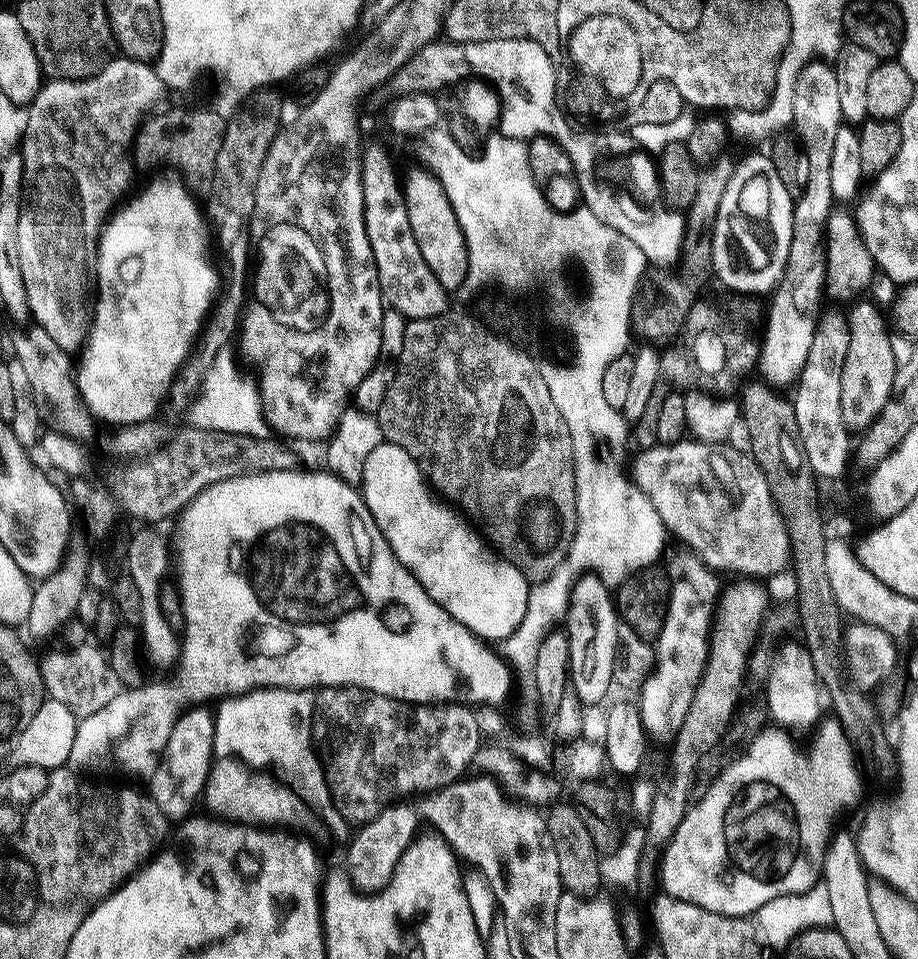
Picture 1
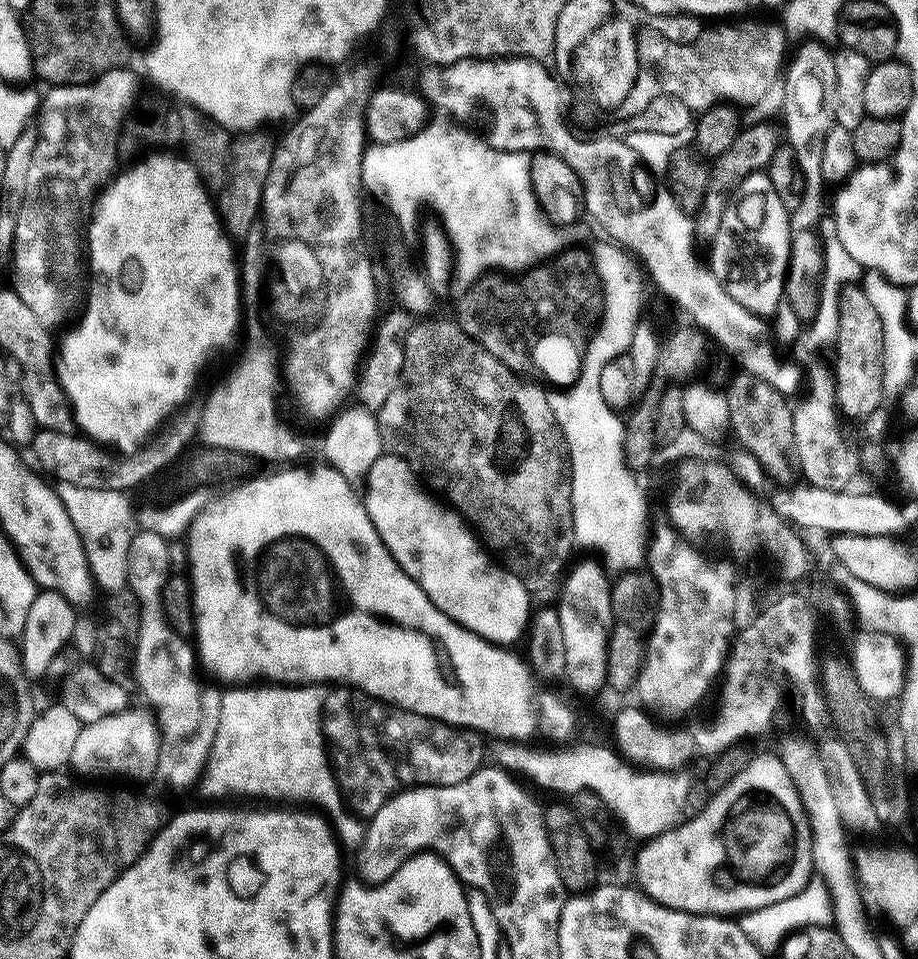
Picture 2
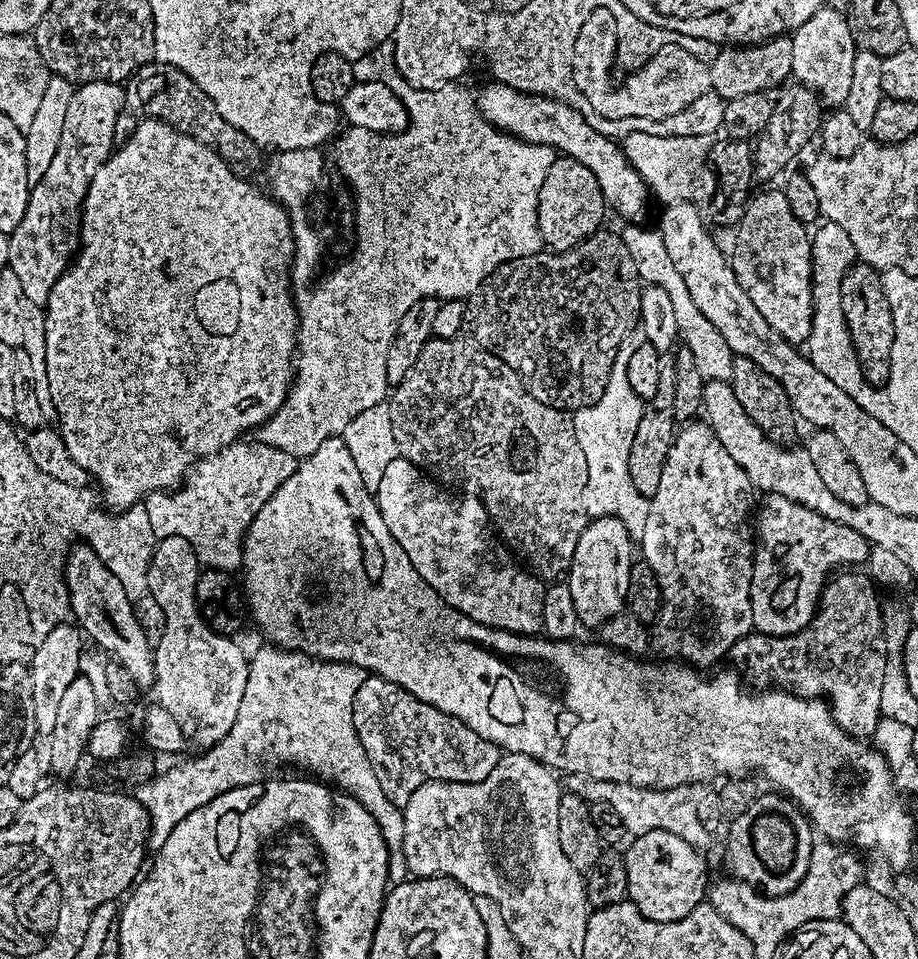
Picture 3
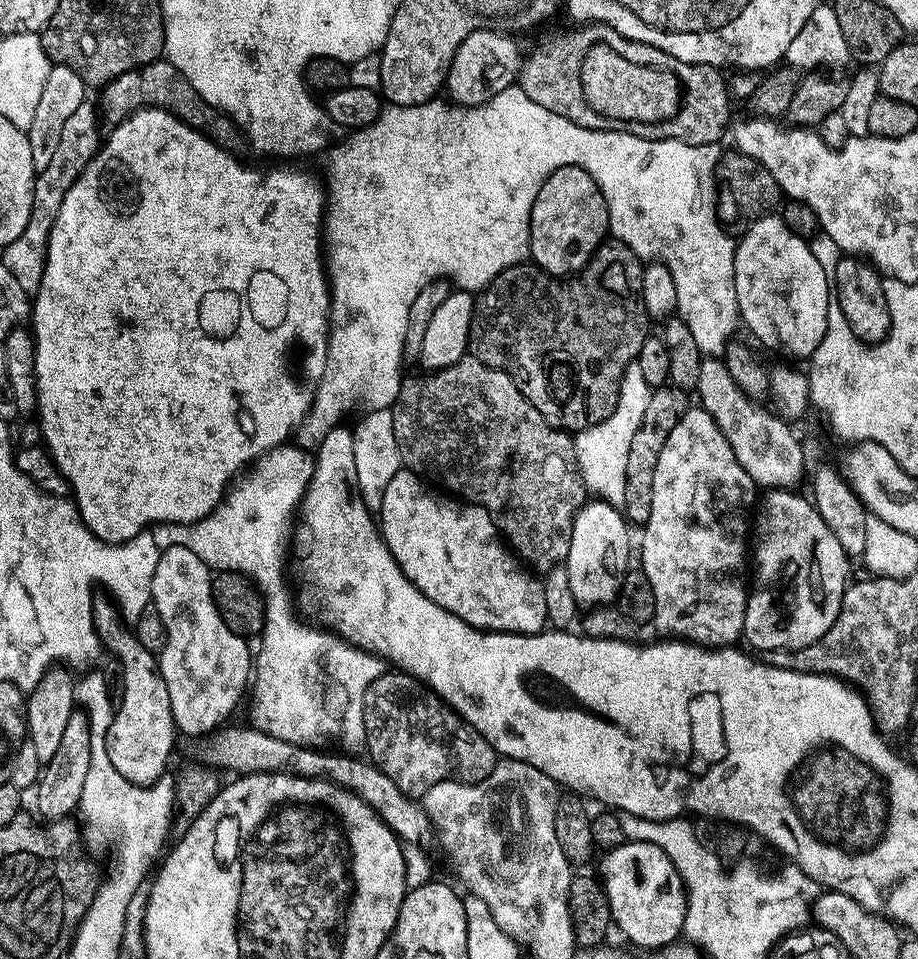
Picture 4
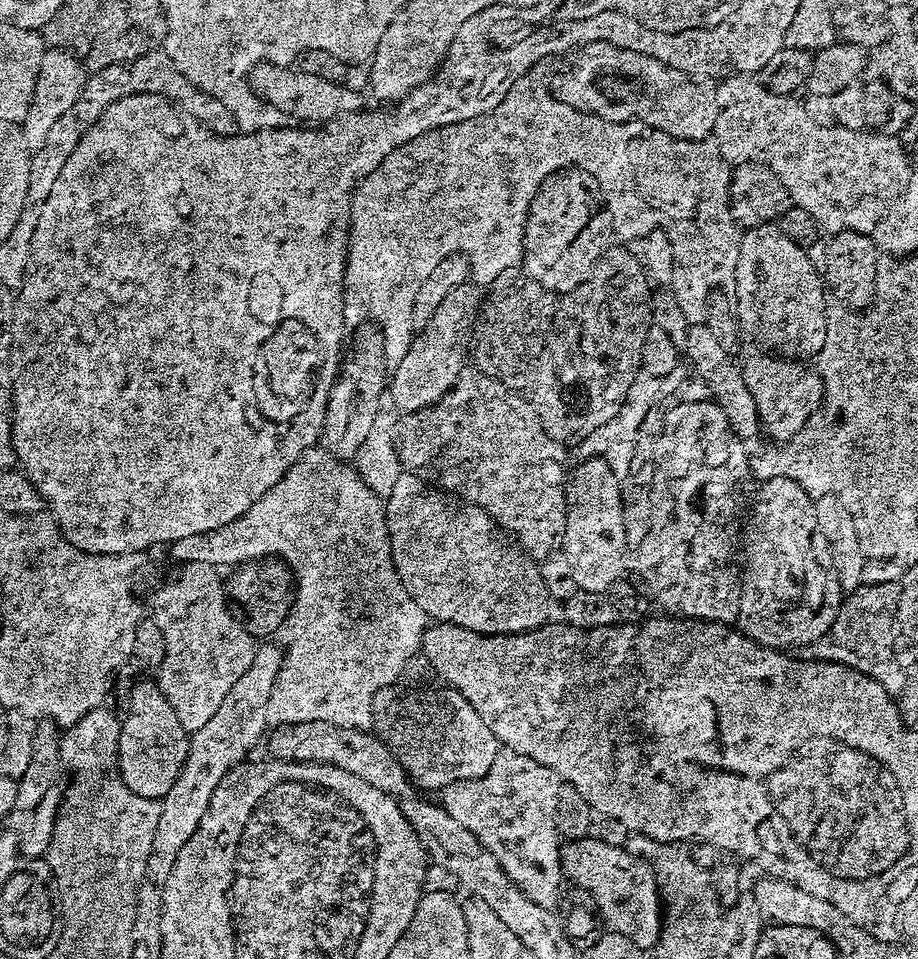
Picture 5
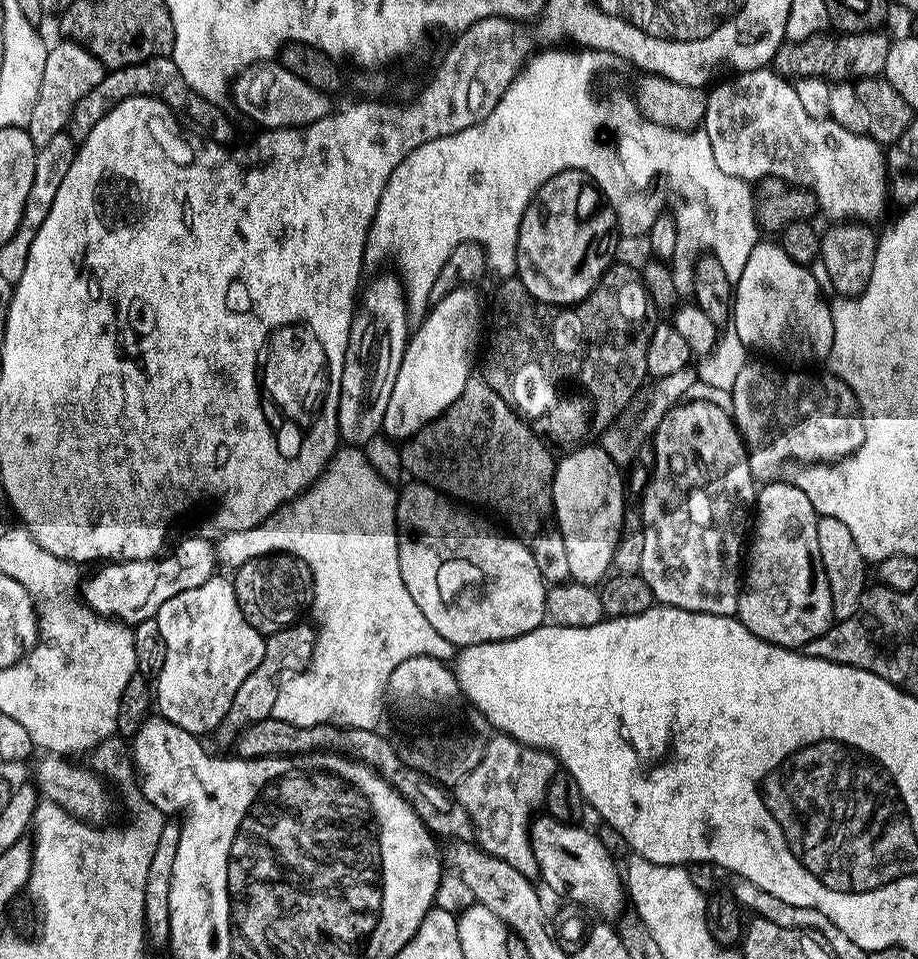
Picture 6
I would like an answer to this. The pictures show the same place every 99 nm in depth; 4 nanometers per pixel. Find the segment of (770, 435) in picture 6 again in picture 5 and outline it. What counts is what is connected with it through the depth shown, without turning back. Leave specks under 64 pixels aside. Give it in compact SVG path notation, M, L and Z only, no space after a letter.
M775 354L759 355L742 364L746 390L750 390L750 398L754 398L763 431L776 439L773 441L783 442L794 438L794 434L802 431L808 420L820 411L824 403L824 384L820 373L807 363L785 360Z

